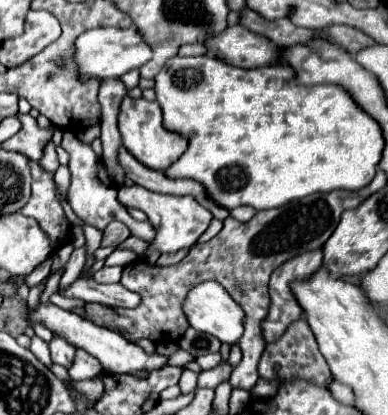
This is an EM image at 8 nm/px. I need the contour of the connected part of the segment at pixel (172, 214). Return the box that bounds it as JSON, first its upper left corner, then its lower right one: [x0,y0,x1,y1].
[118,187,212,255]

